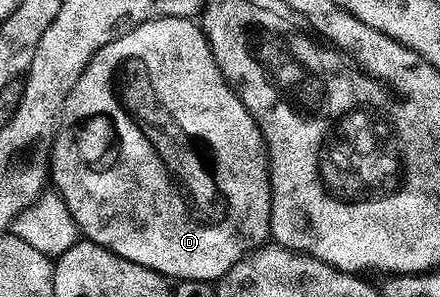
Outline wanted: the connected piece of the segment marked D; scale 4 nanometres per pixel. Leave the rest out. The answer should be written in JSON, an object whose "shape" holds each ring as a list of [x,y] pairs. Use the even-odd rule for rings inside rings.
{"shape":[[[165,17],[137,23],[130,31],[109,41],[109,45],[102,47],[90,59],[59,115],[59,131],[55,135],[55,144],[51,146],[49,179],[65,205],[69,205],[69,213],[73,213],[73,221],[77,221],[82,238],[117,253],[117,257],[125,257],[125,261],[145,265],[171,281],[218,281],[247,252],[264,246],[271,234],[271,172],[267,162],[267,144],[263,142],[263,134],[253,117],[225,81],[207,35],[194,18]]]}

